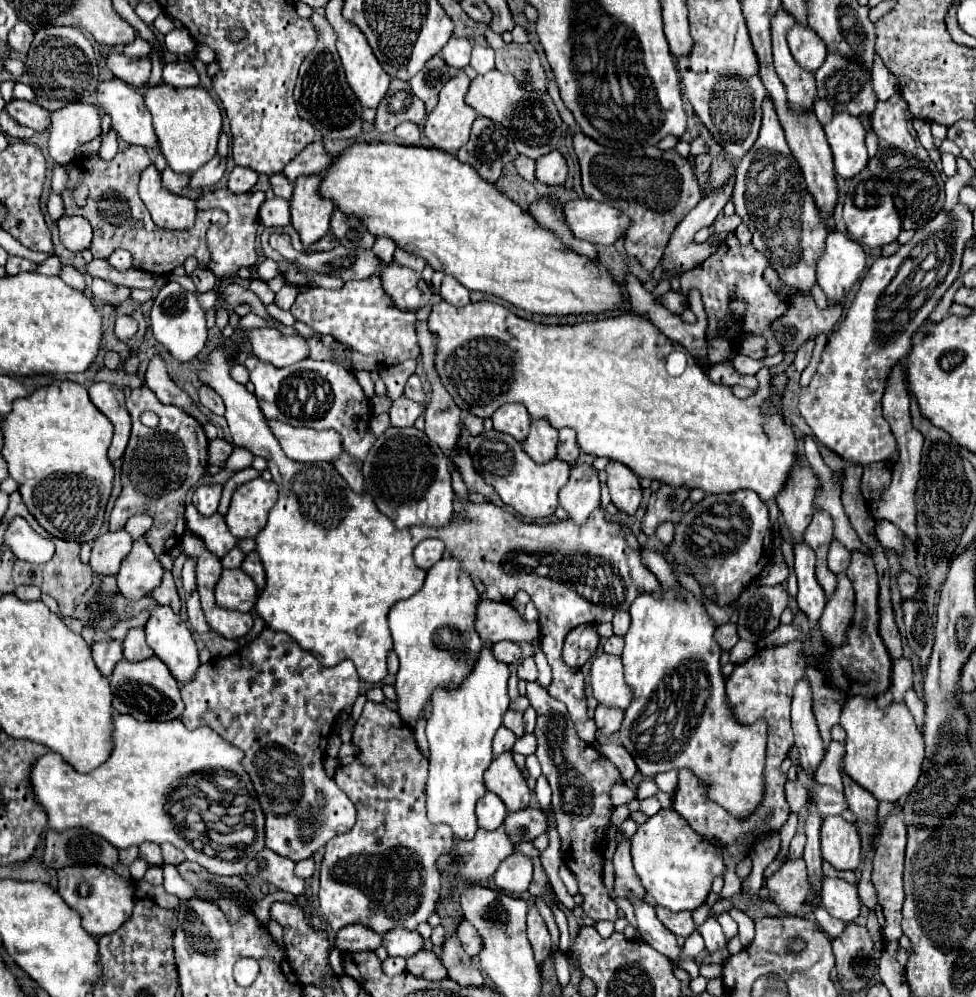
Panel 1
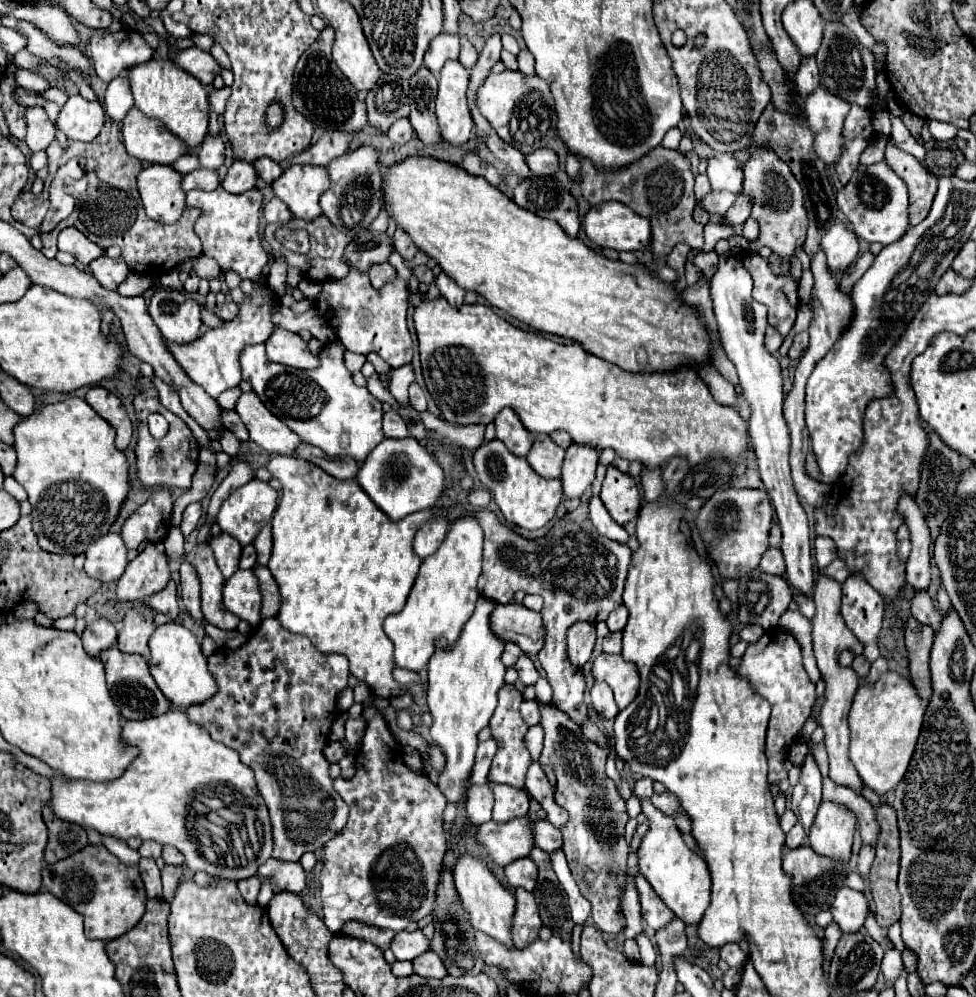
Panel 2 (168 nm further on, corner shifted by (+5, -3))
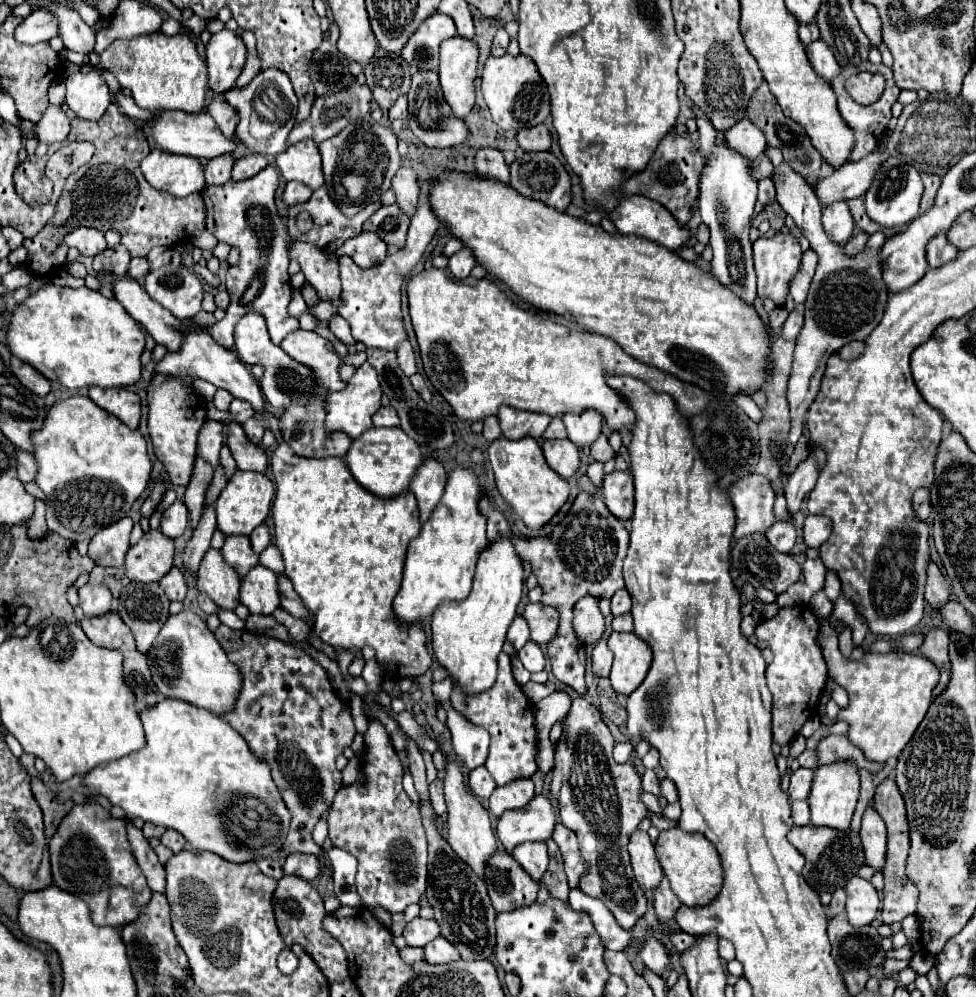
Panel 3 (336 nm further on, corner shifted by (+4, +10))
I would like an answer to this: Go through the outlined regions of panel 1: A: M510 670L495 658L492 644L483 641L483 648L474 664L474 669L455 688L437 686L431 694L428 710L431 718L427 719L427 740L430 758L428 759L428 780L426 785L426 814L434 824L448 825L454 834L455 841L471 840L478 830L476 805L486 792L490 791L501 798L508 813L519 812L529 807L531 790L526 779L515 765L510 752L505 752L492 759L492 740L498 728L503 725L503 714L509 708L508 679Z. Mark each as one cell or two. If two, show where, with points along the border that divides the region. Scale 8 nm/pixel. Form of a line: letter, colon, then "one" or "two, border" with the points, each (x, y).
A: two, border (492, 759), (483, 773), (484, 786), (488, 790)

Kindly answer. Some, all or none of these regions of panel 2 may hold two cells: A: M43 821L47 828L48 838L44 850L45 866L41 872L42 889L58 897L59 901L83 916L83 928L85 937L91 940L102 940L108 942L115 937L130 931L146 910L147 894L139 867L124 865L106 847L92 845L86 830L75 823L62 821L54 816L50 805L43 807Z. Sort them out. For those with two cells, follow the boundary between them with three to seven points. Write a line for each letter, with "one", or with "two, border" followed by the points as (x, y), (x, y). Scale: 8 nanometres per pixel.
A: two, border (91, 844), (62, 860), (45, 864)

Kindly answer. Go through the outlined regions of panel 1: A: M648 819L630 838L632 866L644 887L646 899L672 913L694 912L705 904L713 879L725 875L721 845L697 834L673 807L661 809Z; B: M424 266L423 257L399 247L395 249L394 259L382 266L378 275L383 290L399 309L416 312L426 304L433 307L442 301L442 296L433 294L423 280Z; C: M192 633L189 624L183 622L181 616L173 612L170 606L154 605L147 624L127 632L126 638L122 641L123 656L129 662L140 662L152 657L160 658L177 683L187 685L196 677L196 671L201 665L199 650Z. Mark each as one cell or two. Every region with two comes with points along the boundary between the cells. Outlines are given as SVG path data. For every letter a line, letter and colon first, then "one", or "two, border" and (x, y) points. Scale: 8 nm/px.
A: one
B: two, border (393, 259), (400, 265), (405, 265), (421, 274)
C: two, border (144, 627), (146, 642), (152, 649), (154, 656)

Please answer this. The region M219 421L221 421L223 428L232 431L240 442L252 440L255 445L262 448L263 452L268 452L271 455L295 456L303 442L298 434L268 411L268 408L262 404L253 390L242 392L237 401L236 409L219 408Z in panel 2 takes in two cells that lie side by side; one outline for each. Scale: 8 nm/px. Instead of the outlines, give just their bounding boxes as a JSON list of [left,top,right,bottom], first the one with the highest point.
[[236,390,302,456],[219,408,249,442]]

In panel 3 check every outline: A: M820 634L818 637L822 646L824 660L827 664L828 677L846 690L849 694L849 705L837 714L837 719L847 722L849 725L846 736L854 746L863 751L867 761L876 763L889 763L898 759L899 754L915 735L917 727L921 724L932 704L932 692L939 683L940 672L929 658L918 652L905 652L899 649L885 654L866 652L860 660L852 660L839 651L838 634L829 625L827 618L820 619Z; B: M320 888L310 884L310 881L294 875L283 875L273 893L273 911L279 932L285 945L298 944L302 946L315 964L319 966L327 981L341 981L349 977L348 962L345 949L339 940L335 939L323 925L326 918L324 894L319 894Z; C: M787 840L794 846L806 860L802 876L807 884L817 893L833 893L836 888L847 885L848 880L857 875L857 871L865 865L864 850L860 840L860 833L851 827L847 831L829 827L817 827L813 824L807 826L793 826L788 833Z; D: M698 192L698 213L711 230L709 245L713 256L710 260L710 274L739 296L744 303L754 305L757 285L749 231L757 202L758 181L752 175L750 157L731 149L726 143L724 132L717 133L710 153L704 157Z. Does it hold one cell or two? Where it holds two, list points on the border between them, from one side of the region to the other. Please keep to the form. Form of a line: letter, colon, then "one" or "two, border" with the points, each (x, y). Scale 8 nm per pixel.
A: one
B: one
C: one
D: one

